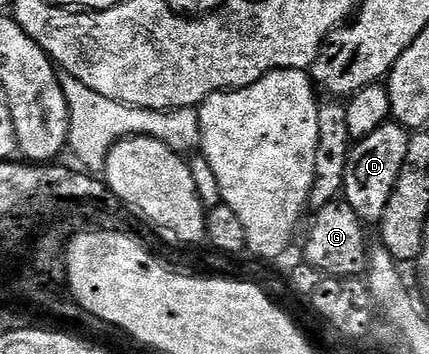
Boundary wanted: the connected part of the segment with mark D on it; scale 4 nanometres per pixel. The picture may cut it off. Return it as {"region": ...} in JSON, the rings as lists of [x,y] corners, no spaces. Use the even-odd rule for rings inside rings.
{"region":[[[389,120],[383,126],[374,128],[370,136],[359,139],[348,151],[342,198],[350,204],[350,208],[354,208],[361,222],[379,224],[382,220],[382,212],[386,212],[386,204],[390,204],[390,196],[398,184],[402,164],[406,164],[406,152],[410,148],[411,139],[408,127]]]}

